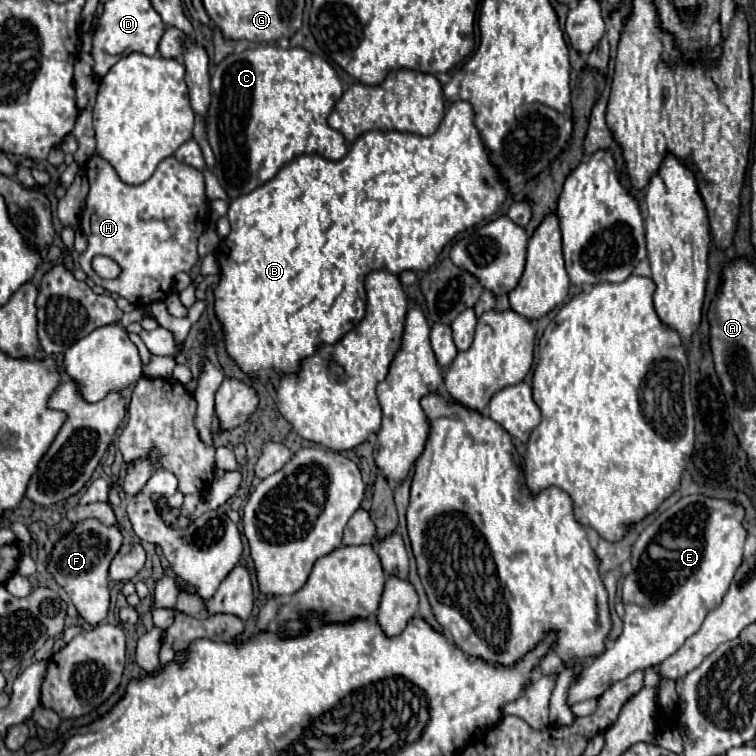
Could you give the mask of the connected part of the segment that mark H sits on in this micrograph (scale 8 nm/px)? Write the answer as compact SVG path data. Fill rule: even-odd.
M95 153L85 163L85 177L89 181L89 195L85 201L87 213L83 209L83 215L81 215L81 229L87 235L89 247L79 257L81 269L95 281L95 285L101 285L109 293L117 293L117 295L125 297L133 305L151 305L153 301L165 299L173 287L175 275L181 271L189 273L195 267L195 263L199 261L197 239L201 237L203 229L207 227L207 209L209 209L203 173L197 169L191 169L189 165L179 163L171 155L159 163L155 173L145 183L127 185L119 179L119 175L111 167L111 163ZM95 255L105 255L105 257L113 259L121 267L119 277L117 279L101 279L91 269L91 259Z

